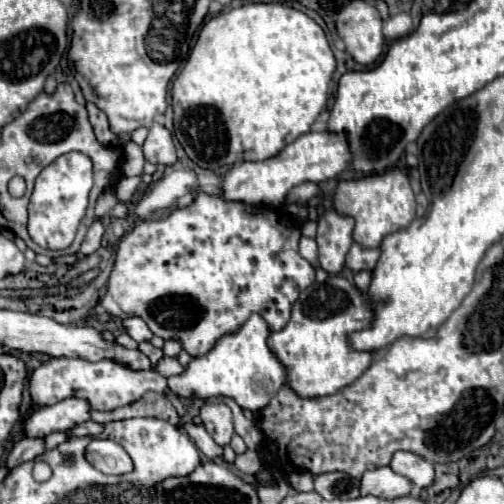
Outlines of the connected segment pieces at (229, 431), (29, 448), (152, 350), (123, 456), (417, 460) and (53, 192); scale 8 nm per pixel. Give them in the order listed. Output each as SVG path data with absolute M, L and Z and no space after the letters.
M205 401L201 407L201 419L209 435L219 445L227 445L233 437L233 415L231 409L221 401Z
M23 437L11 449L11 453L7 457L7 467L13 469L13 467L17 467L25 461L31 461L31 459L39 457L43 451L45 451L45 439L43 437Z
M145 341L145 343L139 343L139 349L151 359L151 369L155 369L155 365L159 363L159 359L163 357L163 351L157 349L157 347L153 347L153 345L147 343L147 341Z
M93 439L87 447L87 461L105 475L125 475L133 471L133 461L127 451L109 439Z
M399 451L391 459L391 469L403 477L407 477L417 489L425 489L434 482L434 466L423 457L407 451Z
M65 153L49 163L37 177L29 201L29 235L45 249L67 249L87 209L87 197L93 185L93 165L83 153Z

